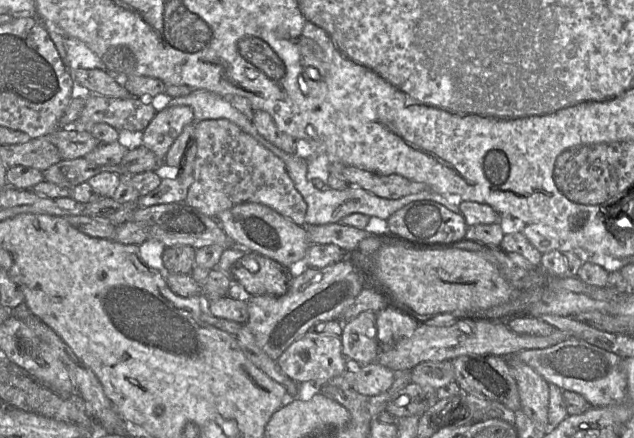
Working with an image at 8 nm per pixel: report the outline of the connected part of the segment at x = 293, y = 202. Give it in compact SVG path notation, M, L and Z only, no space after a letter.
M227 119L199 121L195 124L195 133L194 180L185 198L186 204L215 219L222 211L230 209L237 204L246 202L260 203L270 207L299 226L305 224L306 202L296 190L286 171L284 162L279 157Z

